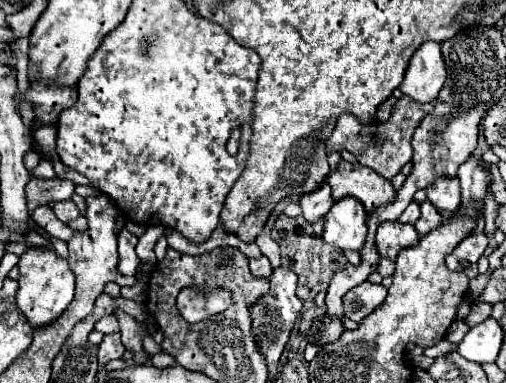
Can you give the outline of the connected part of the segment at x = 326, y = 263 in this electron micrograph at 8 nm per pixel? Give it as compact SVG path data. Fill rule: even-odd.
M280 213L272 227L272 239L278 241L282 249L282 267L292 269L298 275L298 297L302 301L314 301L318 293L328 289L334 273L348 267L348 259L344 257L344 253L338 253L338 249L330 249L330 245L322 241L322 233L324 217L320 217L320 221L316 223L308 223L302 215L292 219Z

